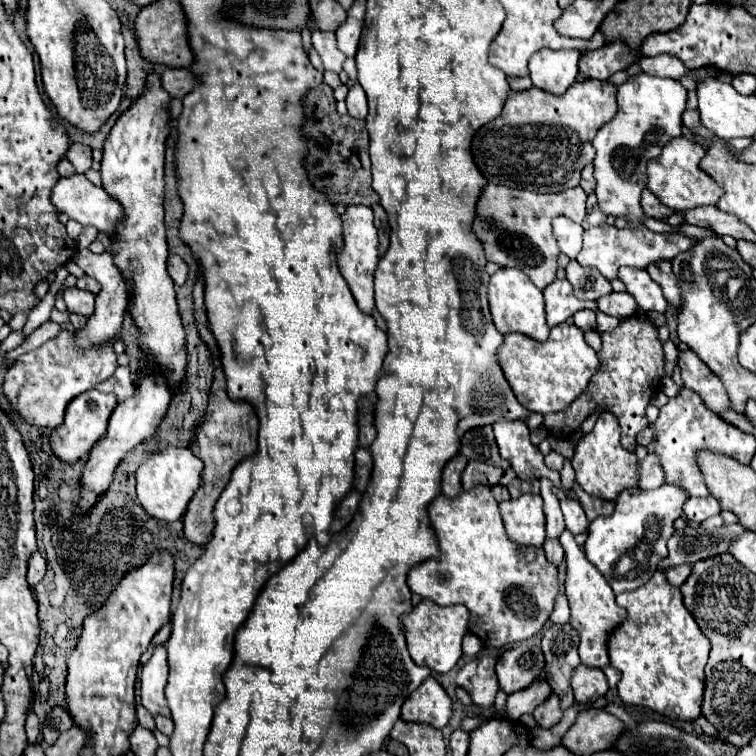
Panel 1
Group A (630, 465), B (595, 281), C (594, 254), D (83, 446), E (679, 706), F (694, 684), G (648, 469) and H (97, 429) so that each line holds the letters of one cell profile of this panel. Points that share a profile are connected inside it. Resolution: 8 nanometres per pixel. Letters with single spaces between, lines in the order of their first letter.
A
B
C
D H
E F
G

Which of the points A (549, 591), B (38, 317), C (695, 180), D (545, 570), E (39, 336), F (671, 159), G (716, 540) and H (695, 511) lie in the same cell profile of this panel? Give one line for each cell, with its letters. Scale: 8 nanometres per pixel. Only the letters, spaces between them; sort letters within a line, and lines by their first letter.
A D
B
C F
E
G
H

